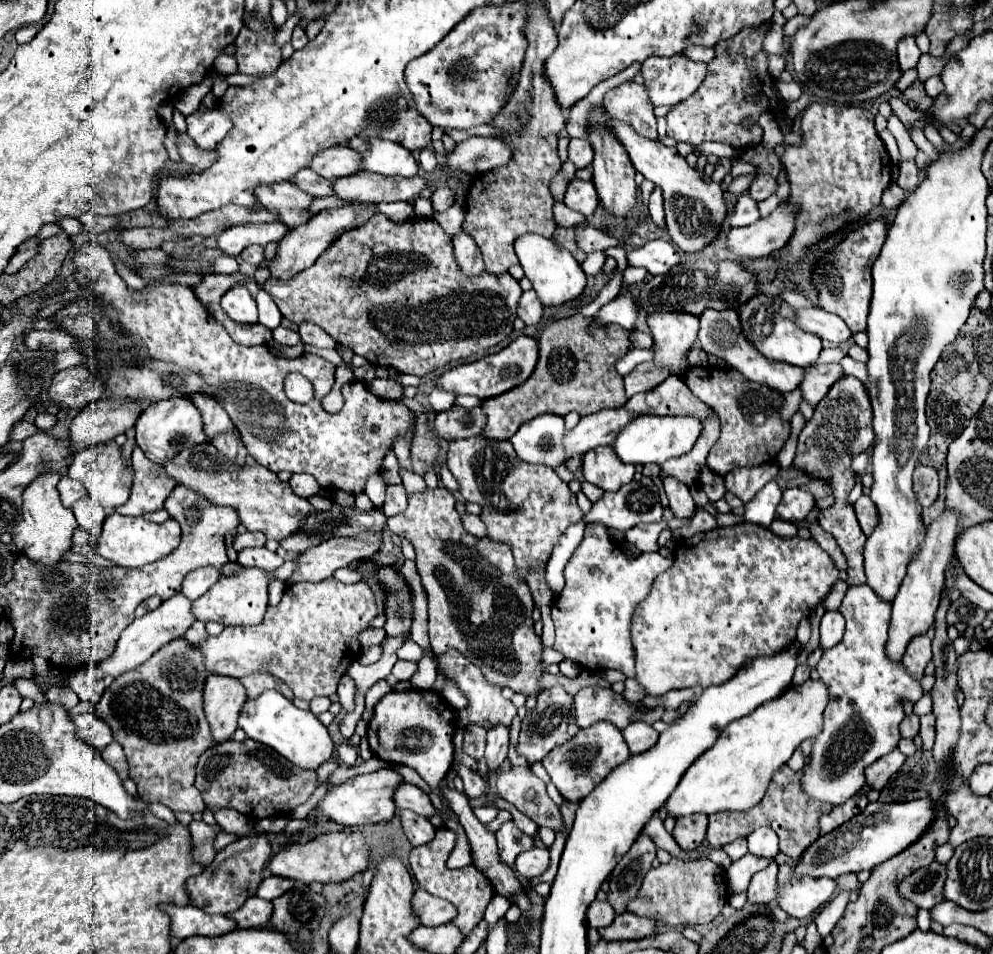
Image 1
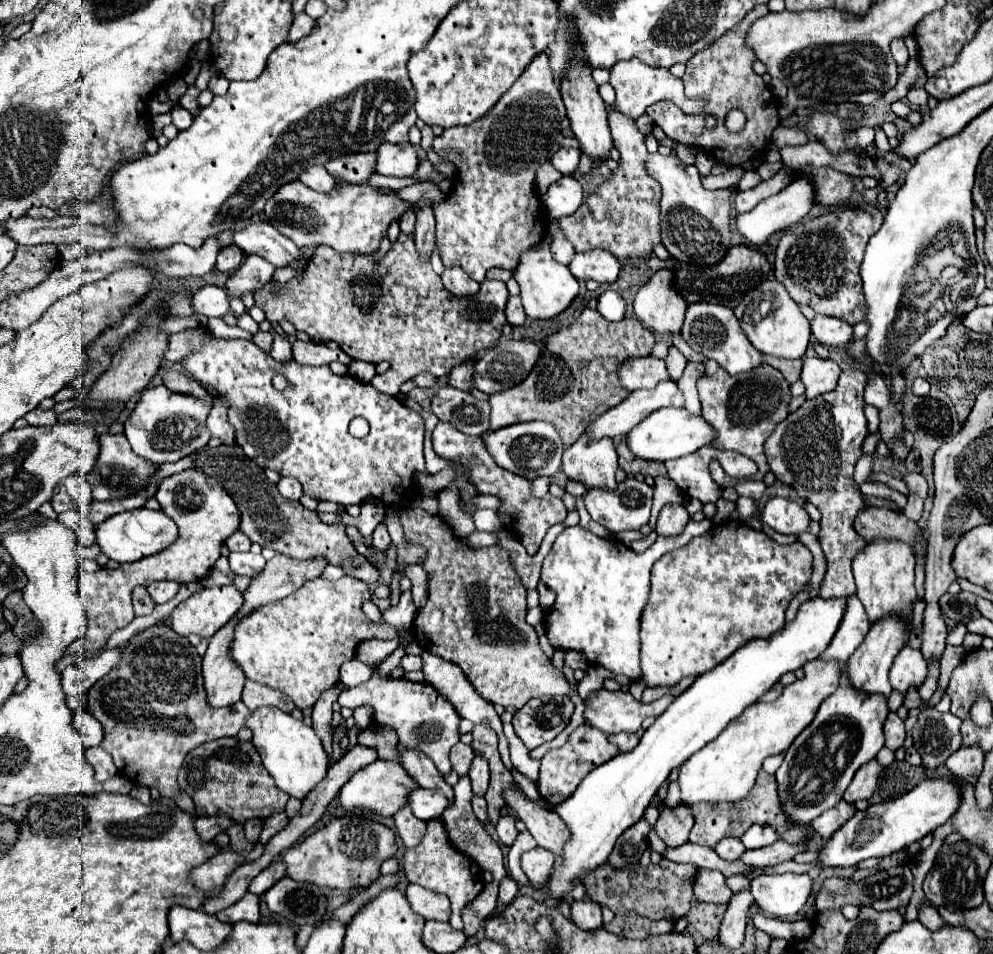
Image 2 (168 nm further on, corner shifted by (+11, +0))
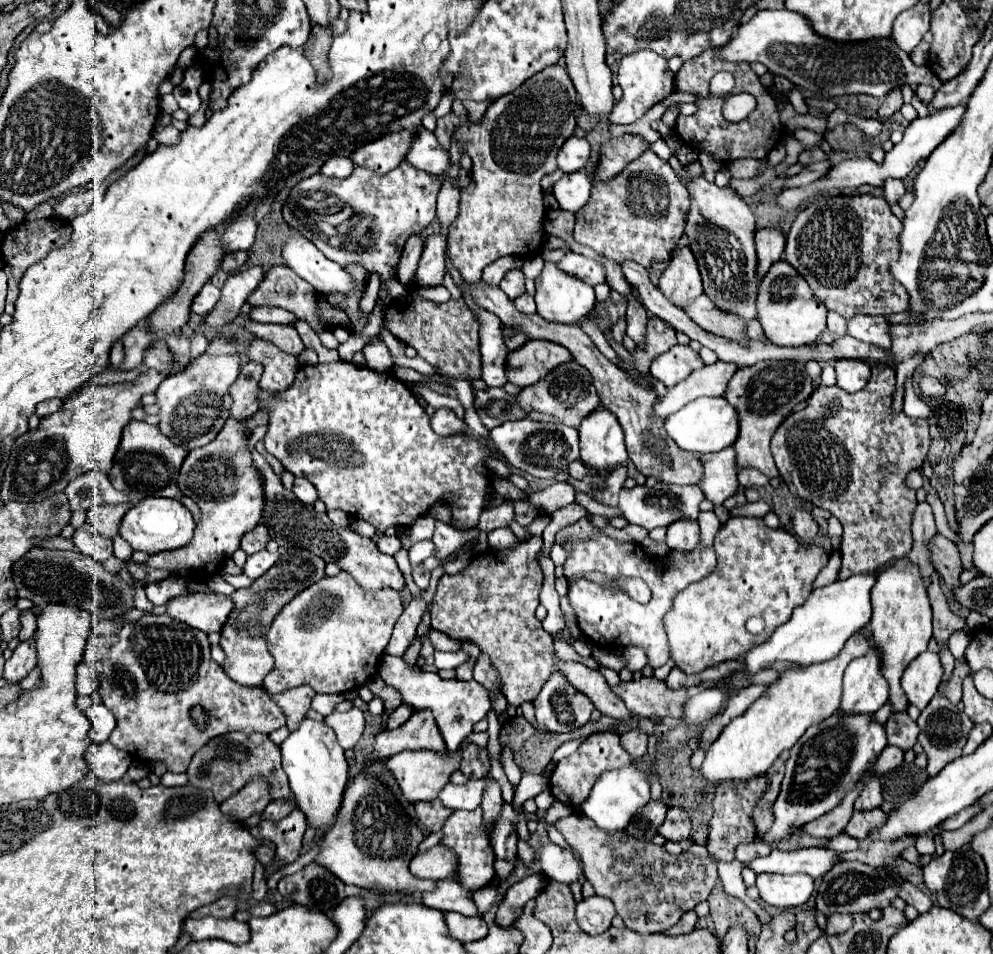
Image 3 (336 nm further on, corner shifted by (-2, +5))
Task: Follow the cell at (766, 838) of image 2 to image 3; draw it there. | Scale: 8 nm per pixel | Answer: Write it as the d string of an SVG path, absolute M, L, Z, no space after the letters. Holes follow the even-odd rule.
M834 714L824 722L810 726L790 750L790 758L786 762L786 776L782 780L782 790L774 806L774 824L770 832L764 834L764 842L770 844L772 840L786 836L790 828L804 826L810 820L816 820L818 816L836 808L846 796L846 792L850 792L856 786L860 776L872 768L884 746L884 726L874 722L870 714Z

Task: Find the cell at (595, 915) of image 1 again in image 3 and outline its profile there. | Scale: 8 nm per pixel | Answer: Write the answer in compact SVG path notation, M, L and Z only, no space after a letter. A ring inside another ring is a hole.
M602 896L584 898L582 902L576 904L576 922L590 936L606 932L614 916L616 916L616 910L612 900Z

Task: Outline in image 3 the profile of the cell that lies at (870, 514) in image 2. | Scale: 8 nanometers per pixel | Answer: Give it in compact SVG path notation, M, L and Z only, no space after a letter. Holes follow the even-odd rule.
M936 534L930 548L932 548L934 568L940 572L940 576L942 576L944 582L946 582L946 586L954 592L956 588L962 586L960 574L962 574L962 570L964 570L956 544L950 542L950 540L946 540L942 534Z

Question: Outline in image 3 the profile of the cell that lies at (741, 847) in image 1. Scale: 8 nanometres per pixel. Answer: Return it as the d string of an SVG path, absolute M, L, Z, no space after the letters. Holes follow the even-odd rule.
M756 842L740 844L740 848L736 848L736 860L740 860L742 864L748 864L758 856L768 856L768 852L770 852L770 846L764 844L764 842L760 842L760 844L756 844Z

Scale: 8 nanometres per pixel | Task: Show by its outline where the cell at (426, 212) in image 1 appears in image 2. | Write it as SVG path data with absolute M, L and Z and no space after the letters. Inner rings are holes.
M409 207L403 215L401 215L401 231L405 231L405 233L413 233L413 229L415 229L415 209L413 207Z

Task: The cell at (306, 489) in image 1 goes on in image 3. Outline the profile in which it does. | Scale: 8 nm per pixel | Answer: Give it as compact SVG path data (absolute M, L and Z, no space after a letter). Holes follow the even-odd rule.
M294 478L294 488L292 492L296 494L296 498L302 504L314 504L318 500L318 492L316 488L306 480L306 478Z

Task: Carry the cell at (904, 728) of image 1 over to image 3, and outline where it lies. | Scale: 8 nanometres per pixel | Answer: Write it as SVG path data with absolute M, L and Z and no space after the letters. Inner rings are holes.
M906 712L892 714L886 722L886 734L888 744L898 746L902 750L910 750L918 738L918 724Z

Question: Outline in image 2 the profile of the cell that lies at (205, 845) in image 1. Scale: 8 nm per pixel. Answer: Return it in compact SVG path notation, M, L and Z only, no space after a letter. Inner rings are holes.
M197 817L195 831L203 843L209 843L209 841L213 841L215 835L225 831L227 825L231 825L231 823L233 821L229 817Z

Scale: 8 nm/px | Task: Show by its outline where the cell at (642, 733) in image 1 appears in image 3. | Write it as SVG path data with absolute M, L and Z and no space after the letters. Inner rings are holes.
M628 732L620 736L620 742L622 742L622 748L632 756L632 760L640 760L646 754L648 736L644 732Z

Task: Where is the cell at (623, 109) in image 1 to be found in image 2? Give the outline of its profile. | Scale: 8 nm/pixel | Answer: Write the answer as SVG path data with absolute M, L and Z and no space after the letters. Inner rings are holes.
M607 105L607 113L609 113L609 127L611 127L611 137L613 137L615 149L621 153L621 163L613 171L613 177L609 181L605 181L603 185L599 185L599 189L575 211L575 215L563 217L563 219L559 219L559 223L561 223L563 233L567 235L567 239L573 243L573 247L577 251L589 251L589 249L601 247L601 249L615 253L617 257L623 257L623 263L625 263L627 257L631 257L631 259L649 257L651 247L661 241L661 237L659 237L659 183L655 179L651 179L643 169L643 161L647 161L645 135L637 129L635 121L631 117L623 115L621 111L617 111L613 105Z

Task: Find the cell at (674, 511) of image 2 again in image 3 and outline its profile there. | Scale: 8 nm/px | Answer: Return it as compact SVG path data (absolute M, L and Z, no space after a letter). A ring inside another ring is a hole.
M678 520L676 524L668 526L668 536L666 536L666 544L670 550L674 552L692 552L700 542L700 530L698 530L698 522L694 520Z

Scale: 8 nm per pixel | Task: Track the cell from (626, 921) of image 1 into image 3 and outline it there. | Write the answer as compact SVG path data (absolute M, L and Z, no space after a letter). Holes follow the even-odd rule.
M690 910L690 912L686 912L686 914L680 918L680 922L678 922L672 930L666 930L666 934L676 936L676 934L692 932L692 930L696 928L696 922L698 922L698 916L696 916L696 912L694 912L694 910Z

